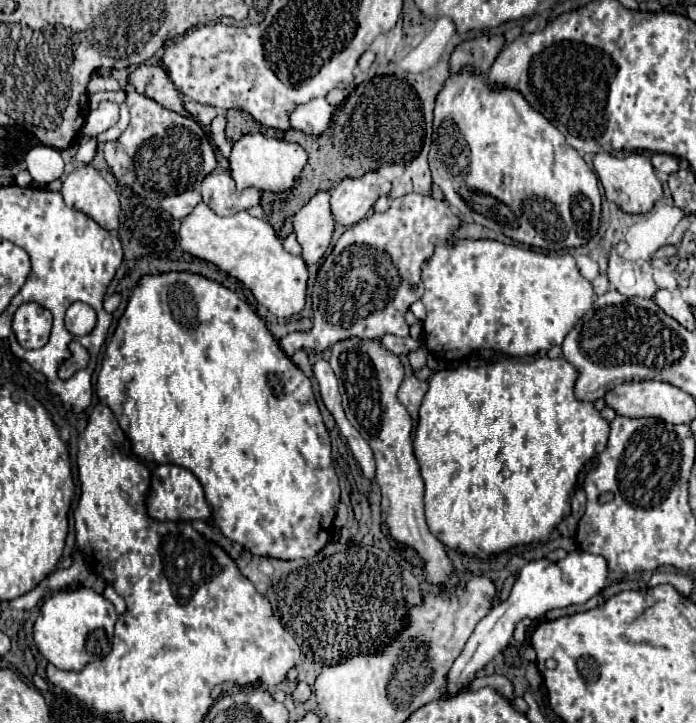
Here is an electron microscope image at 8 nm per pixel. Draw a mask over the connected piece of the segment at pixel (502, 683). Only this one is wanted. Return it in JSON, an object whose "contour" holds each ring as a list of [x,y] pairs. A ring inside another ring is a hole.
{"contour":[[[480,675],[472,681],[470,685],[472,689],[480,689],[480,687],[494,687],[502,697],[506,697],[508,701],[514,701],[514,685],[508,677],[504,675]]]}

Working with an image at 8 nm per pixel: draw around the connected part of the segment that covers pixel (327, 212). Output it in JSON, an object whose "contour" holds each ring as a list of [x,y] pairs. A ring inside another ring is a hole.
{"contour":[[[318,191],[296,215],[294,215],[294,233],[302,245],[302,257],[308,265],[318,263],[336,229],[336,221],[330,209],[330,191]]]}

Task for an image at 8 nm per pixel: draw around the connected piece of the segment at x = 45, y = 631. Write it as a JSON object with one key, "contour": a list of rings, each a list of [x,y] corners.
{"contour":[[[76,587],[52,593],[44,599],[38,619],[34,623],[34,643],[40,653],[58,669],[82,669],[86,663],[96,661],[110,653],[110,639],[118,615],[112,601],[90,587]]]}

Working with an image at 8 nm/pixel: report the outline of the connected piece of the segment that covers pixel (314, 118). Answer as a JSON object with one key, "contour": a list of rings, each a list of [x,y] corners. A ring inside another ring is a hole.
{"contour":[[[318,97],[318,99],[298,105],[294,111],[290,111],[290,125],[304,133],[320,135],[328,127],[332,111],[334,109],[328,105],[328,101]]]}

